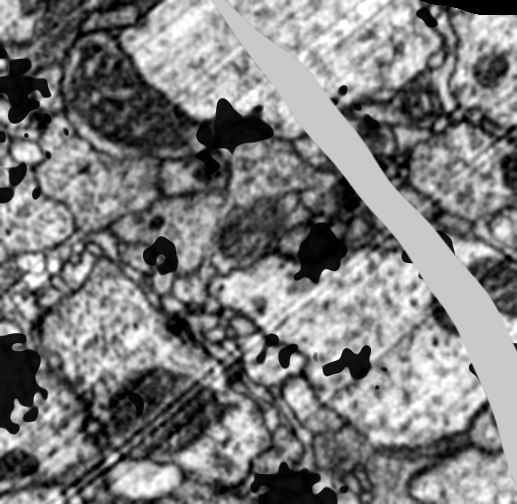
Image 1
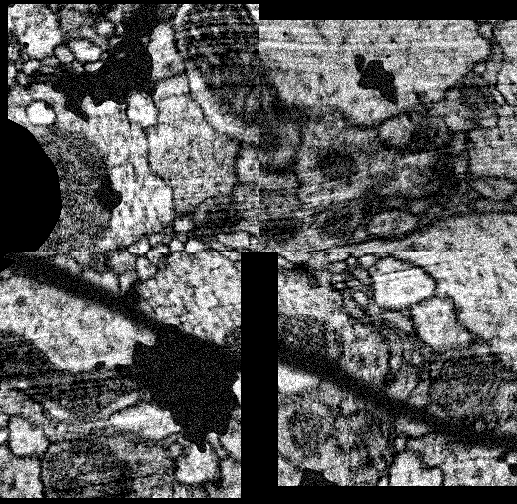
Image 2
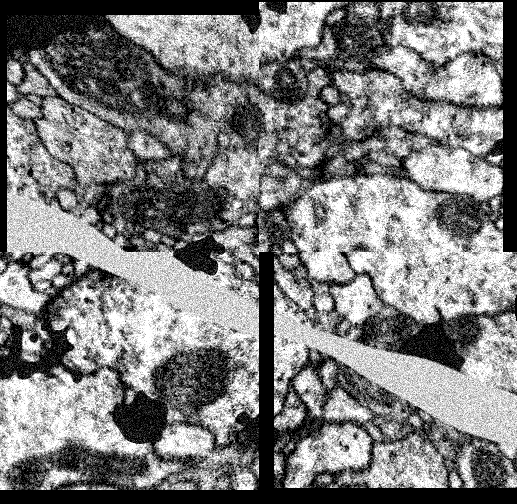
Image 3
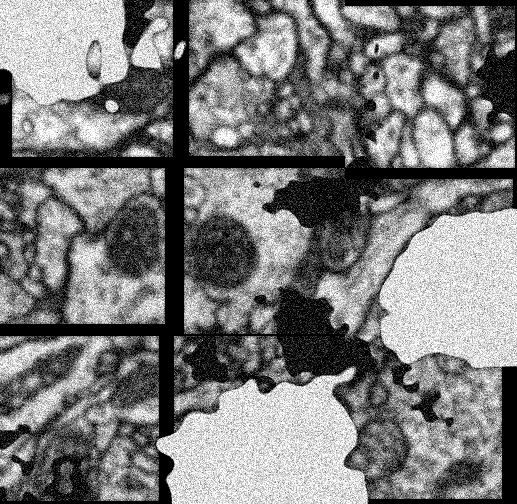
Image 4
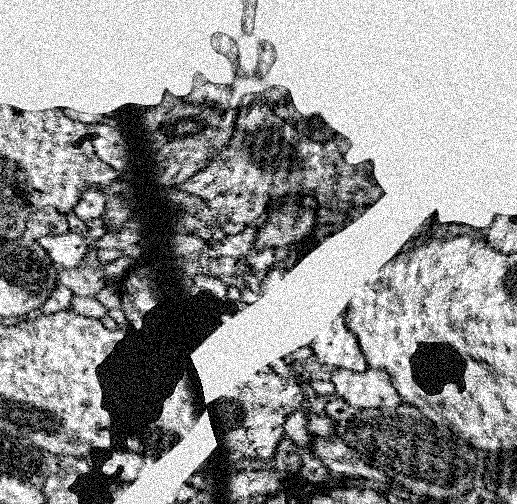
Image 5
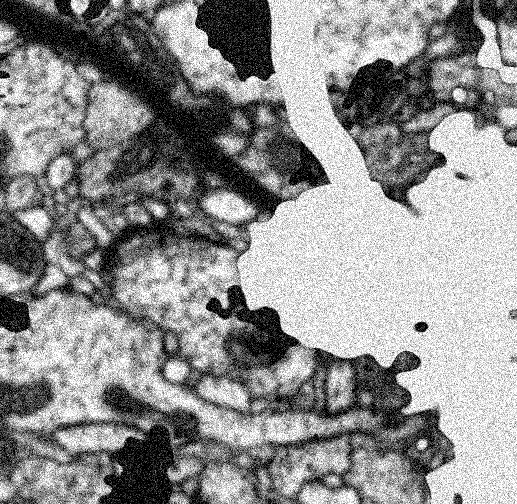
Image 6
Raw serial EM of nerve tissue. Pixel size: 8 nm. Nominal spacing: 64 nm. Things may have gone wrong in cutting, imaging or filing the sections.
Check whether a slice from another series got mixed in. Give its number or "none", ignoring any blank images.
4

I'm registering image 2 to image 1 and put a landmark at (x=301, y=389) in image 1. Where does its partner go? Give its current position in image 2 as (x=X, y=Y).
(x=434, y=313)

